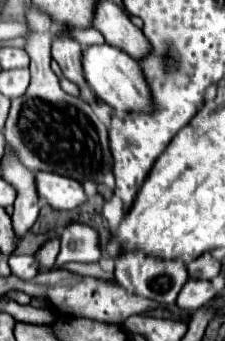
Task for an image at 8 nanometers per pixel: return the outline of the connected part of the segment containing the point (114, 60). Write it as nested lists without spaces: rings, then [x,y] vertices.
[[[109,43],[89,45],[83,51],[81,67],[83,67],[87,85],[95,91],[95,95],[103,103],[111,105],[113,111],[123,113],[123,111],[149,111],[151,109],[151,95],[149,95],[145,77],[141,73],[141,65],[125,51],[121,51]]]

